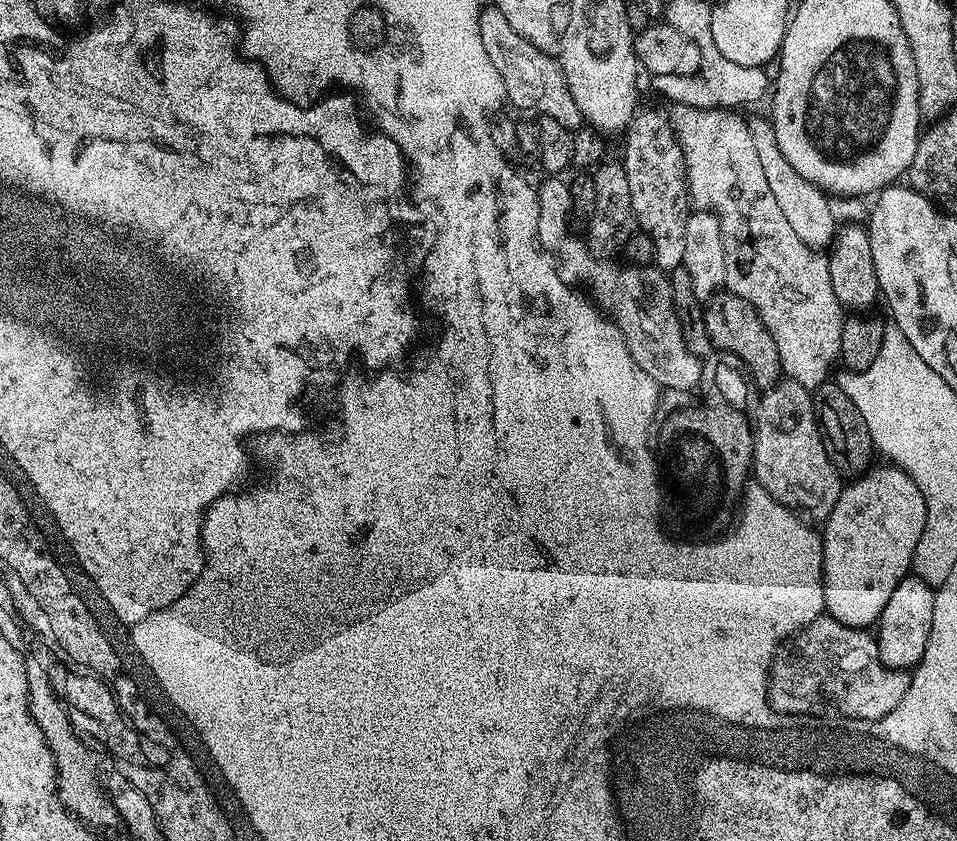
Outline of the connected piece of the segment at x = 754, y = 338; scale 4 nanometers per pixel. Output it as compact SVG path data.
M721 290L713 296L707 297L704 308L704 321L706 331L712 340L713 349L722 351L724 354L731 354L740 362L751 365L753 380L758 382L761 390L767 390L781 379L782 369L780 367L780 355L778 346L774 346L774 338L770 338L770 330L762 322L760 311L746 298L740 298L738 294Z

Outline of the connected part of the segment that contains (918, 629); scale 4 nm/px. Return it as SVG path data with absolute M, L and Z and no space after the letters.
M915 574L905 576L902 582L898 582L898 586L894 586L894 594L890 594L886 610L882 610L878 627L874 632L878 652L885 668L912 670L919 665L933 635L935 597L933 586Z

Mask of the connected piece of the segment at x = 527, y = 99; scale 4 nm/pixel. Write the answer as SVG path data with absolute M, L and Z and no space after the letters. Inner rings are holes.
M495 6L481 7L478 30L482 34L482 46L486 46L488 52L495 54L496 69L498 74L502 74L509 105L513 104L516 108L541 108L541 113L554 118L554 122L559 122L570 130L575 130L585 123L583 114L578 110L578 102L574 102L556 59L519 36L510 26L510 22L506 22L502 10Z

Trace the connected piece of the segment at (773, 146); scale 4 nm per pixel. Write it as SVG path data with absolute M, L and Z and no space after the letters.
M760 116L751 117L748 120L748 129L750 138L754 138L754 147L758 150L758 163L762 166L762 171L766 173L766 182L770 182L770 190L778 202L778 207L782 209L786 222L790 222L794 234L798 234L798 238L802 238L806 246L817 250L827 249L833 243L838 231L836 216L832 213L831 202L828 201L831 199L823 188L802 178L802 174L798 174L798 170L794 170L794 166L786 162L782 150L778 150L778 138L772 129L771 119L764 117L763 120Z

